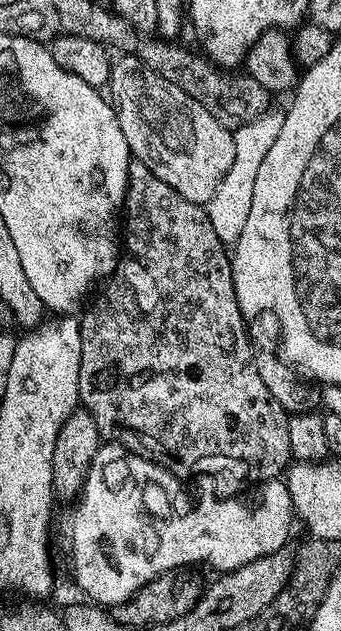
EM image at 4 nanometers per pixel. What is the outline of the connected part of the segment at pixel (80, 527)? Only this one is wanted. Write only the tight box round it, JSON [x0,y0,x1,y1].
[56,442,296,604]

